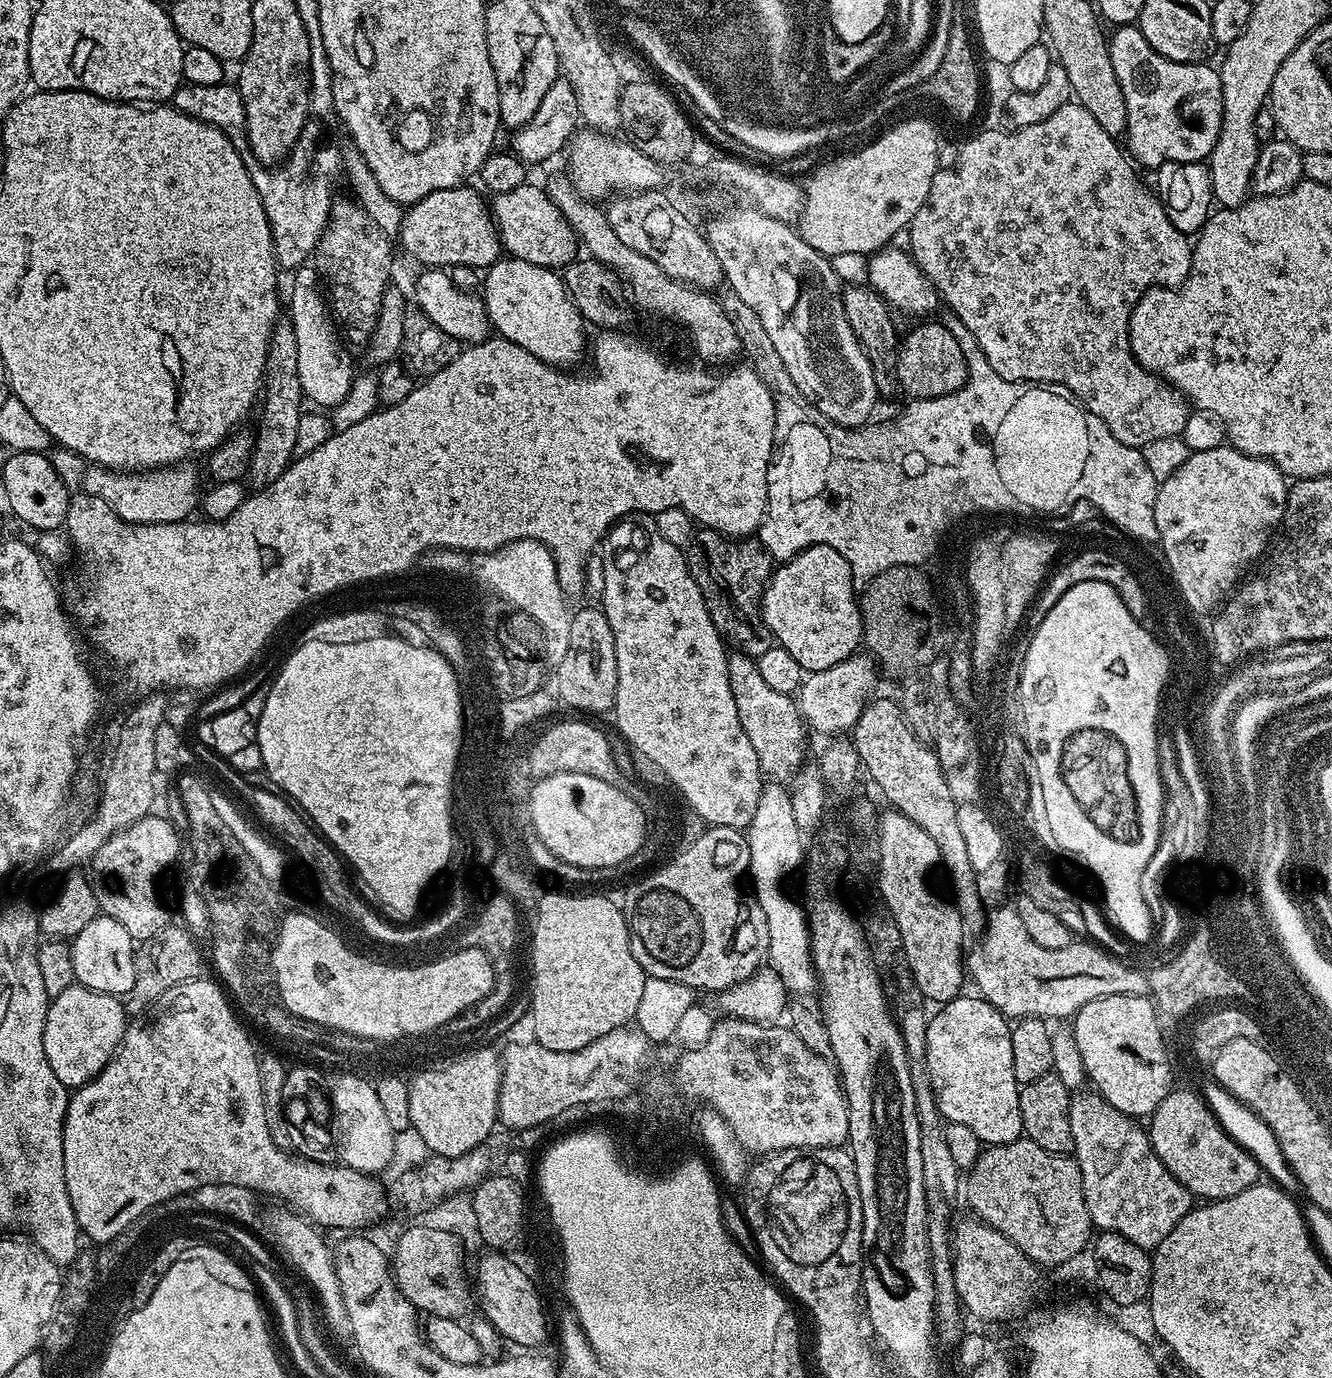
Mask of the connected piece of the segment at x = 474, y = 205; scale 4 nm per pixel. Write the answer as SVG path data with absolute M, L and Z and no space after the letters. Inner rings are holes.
M472 186L434 190L434 194L426 194L418 203L411 205L400 224L400 244L417 260L420 266L449 269L452 265L470 266L487 270L501 259L502 245L496 221L492 219L492 210L487 199L483 200Z

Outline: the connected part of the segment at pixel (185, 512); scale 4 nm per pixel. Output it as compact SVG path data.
M188 464L125 472L92 466L87 469L83 493L102 498L124 521L132 524L169 524L187 519L197 507L199 492L195 472Z

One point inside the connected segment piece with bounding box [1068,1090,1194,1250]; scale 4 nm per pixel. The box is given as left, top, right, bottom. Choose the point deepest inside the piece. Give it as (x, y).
(1128, 1191)

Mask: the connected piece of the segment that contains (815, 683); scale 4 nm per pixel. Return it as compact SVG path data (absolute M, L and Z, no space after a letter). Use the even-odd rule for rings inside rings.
M857 654L838 662L838 666L830 666L830 670L807 673L798 693L798 707L807 727L825 734L842 734L855 728L858 718L877 695L876 672L878 665L871 655Z

